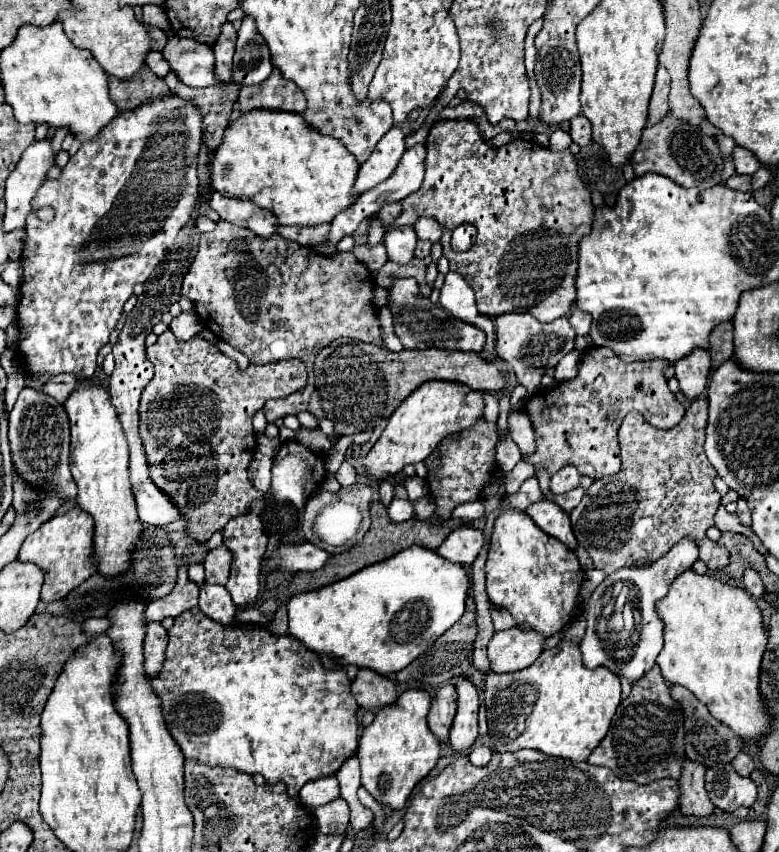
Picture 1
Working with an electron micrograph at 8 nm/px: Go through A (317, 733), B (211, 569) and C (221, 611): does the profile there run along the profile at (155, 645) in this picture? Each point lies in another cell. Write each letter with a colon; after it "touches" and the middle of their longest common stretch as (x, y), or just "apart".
A: touches (164, 657)
B: apart
C: apart

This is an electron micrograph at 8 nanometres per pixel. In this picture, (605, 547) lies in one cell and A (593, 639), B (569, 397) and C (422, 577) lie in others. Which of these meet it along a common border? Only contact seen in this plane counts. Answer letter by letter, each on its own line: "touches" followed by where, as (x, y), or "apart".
A: touches (677, 543)
B: touches (648, 423)
C: apart

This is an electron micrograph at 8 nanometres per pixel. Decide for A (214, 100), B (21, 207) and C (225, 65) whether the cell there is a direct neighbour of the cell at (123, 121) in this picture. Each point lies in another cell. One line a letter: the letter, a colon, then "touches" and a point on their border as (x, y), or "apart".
A: touches (194, 105)
B: touches (36, 194)
C: apart

